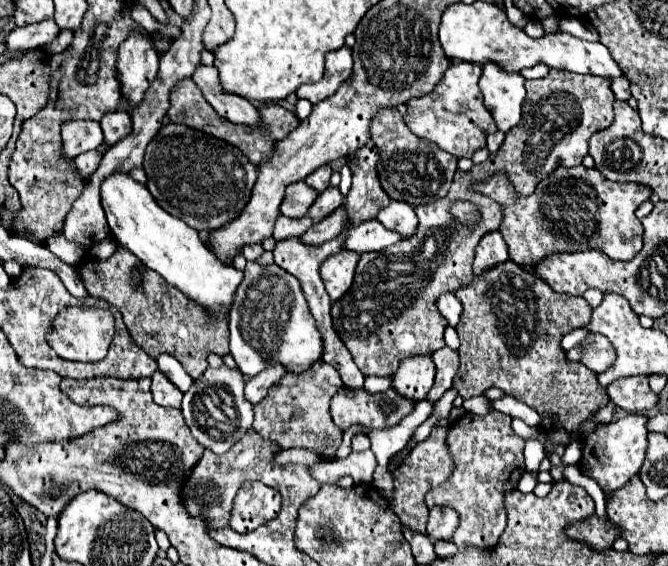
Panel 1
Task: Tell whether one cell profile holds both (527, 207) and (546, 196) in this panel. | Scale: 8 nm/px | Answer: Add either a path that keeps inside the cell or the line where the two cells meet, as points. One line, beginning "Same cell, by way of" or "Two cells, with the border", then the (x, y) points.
Same cell, by way of (536, 199)

